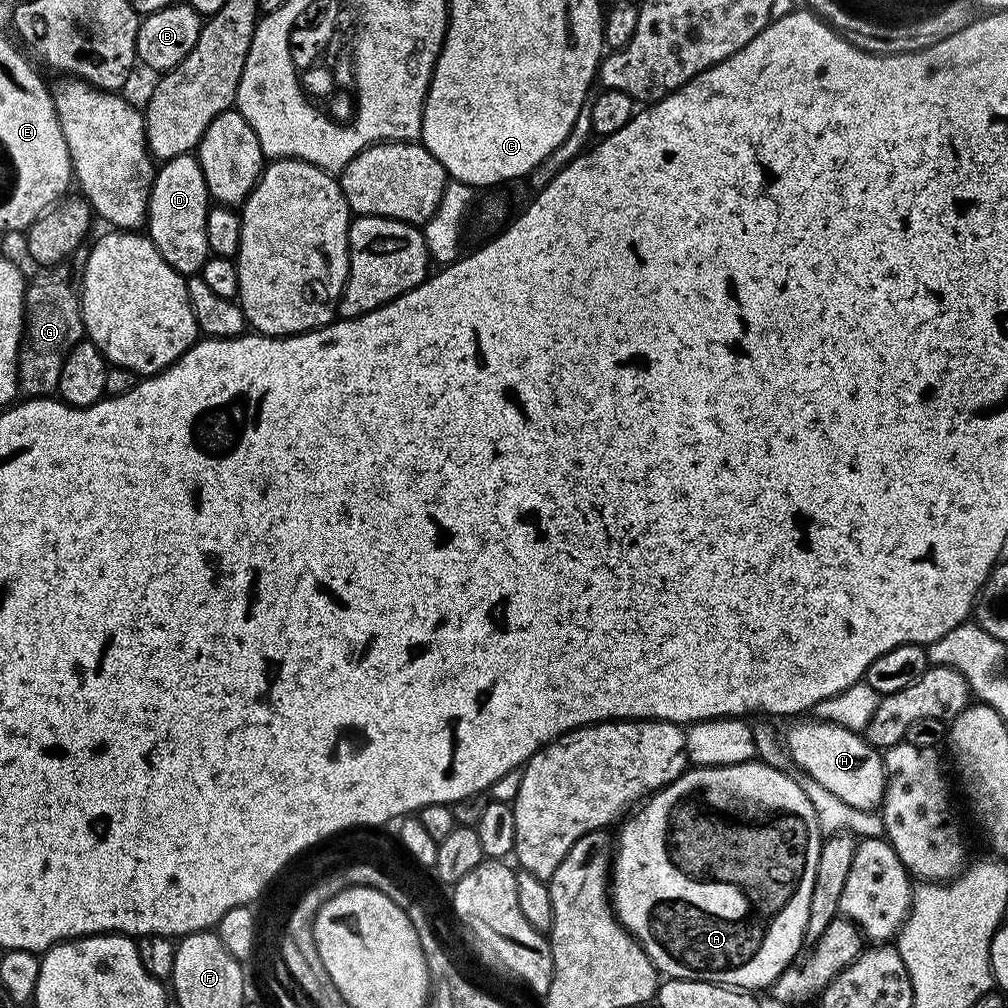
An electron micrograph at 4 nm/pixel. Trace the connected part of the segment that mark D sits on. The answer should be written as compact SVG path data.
M195 155L175 156L155 169L152 193L149 194L146 235L165 262L185 278L199 273L208 261L206 218L209 207L206 178Z

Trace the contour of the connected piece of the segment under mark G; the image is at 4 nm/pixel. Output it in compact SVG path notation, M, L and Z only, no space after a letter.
M87 247L74 250L62 262L41 267L36 277L27 281L24 290L24 340L20 343L18 378L20 390L28 398L48 398L60 387L62 366L70 350L85 339L80 298Z

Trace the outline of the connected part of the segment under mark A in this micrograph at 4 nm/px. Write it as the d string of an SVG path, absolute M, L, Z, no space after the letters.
M756 763L723 764L713 768L689 767L674 782L653 792L619 825L620 837L617 835L614 840L614 859L610 869L612 911L619 918L620 925L632 933L644 948L644 953L652 960L657 973L665 977L674 980L705 980L711 984L726 984L729 988L745 990L767 989L801 955L805 947L806 914L810 914L810 889L814 887L814 866L818 866L822 839L820 820L816 817L811 798L794 777L787 776L780 768Z

